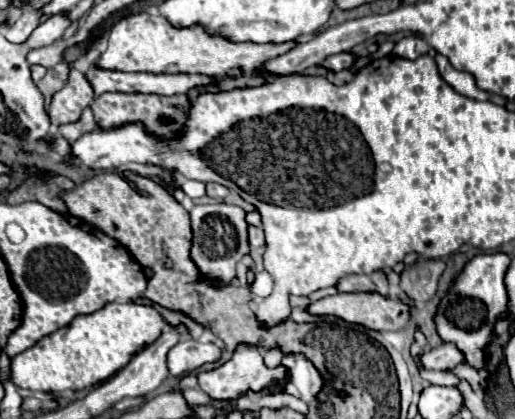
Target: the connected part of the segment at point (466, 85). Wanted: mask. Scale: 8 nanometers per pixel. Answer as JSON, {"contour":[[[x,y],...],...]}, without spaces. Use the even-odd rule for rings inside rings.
{"contour":[[[436,54],[436,64],[438,64],[438,72],[440,76],[462,96],[474,98],[474,100],[488,100],[492,94],[486,90],[480,90],[474,82],[474,76],[468,72],[460,72],[456,68],[452,68],[452,64],[448,62],[446,56]]]}

